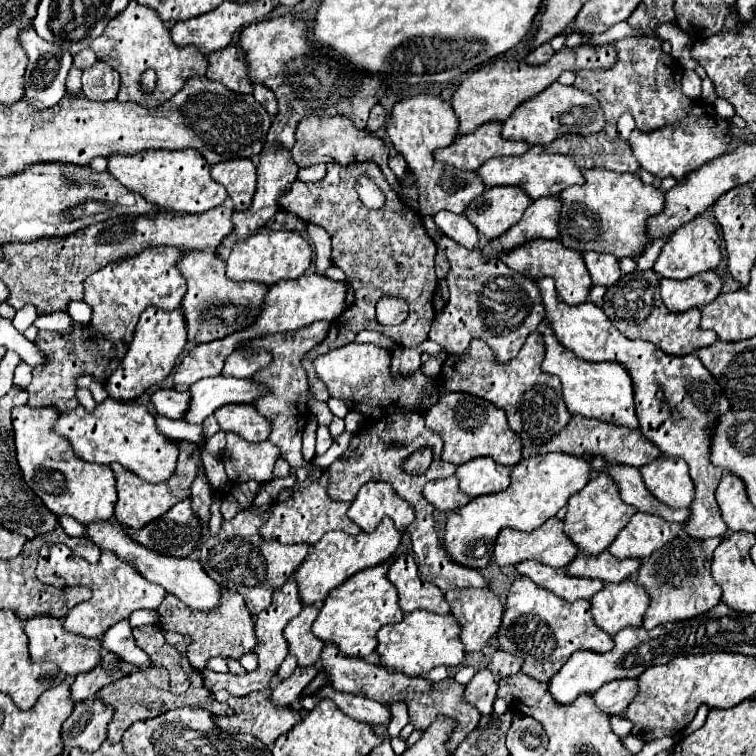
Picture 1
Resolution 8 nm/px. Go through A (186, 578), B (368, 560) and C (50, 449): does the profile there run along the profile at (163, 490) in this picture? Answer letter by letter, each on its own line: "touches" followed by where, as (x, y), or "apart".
A: touches (119, 523)
B: apart
C: touches (116, 490)

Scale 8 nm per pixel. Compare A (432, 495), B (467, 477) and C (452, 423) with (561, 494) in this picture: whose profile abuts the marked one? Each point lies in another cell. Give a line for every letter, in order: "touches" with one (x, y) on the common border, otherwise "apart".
A: touches (460, 507)
B: touches (497, 491)
C: touches (517, 462)

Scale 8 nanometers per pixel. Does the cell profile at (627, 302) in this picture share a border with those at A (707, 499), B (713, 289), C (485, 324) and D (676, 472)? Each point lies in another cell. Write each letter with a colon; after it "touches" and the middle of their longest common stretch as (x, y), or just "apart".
A: touches (641, 338)
B: touches (667, 307)
C: apart
D: apart

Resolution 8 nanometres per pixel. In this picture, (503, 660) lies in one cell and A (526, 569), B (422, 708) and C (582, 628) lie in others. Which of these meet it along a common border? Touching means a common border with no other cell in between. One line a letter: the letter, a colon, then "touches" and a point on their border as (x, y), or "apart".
A: apart
B: apart
C: touches (514, 654)

